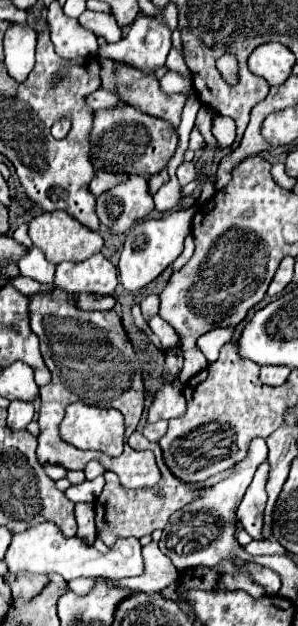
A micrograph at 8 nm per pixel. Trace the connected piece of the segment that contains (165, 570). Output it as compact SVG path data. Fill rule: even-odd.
M149 543L142 548L145 575L135 579L121 579L121 581L109 581L103 579L111 587L125 587L131 591L145 591L145 593L159 593L171 583L179 579L179 571L175 565L163 555L163 551L157 547L157 543Z

